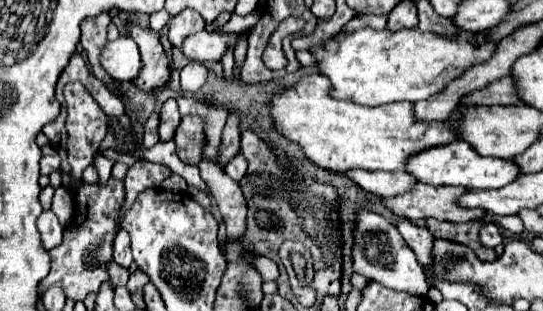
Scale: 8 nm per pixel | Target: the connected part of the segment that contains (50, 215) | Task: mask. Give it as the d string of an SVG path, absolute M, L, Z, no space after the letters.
M51 209L41 213L41 217L37 219L37 229L41 233L41 241L43 241L43 247L47 251L57 247L63 239L63 227Z

